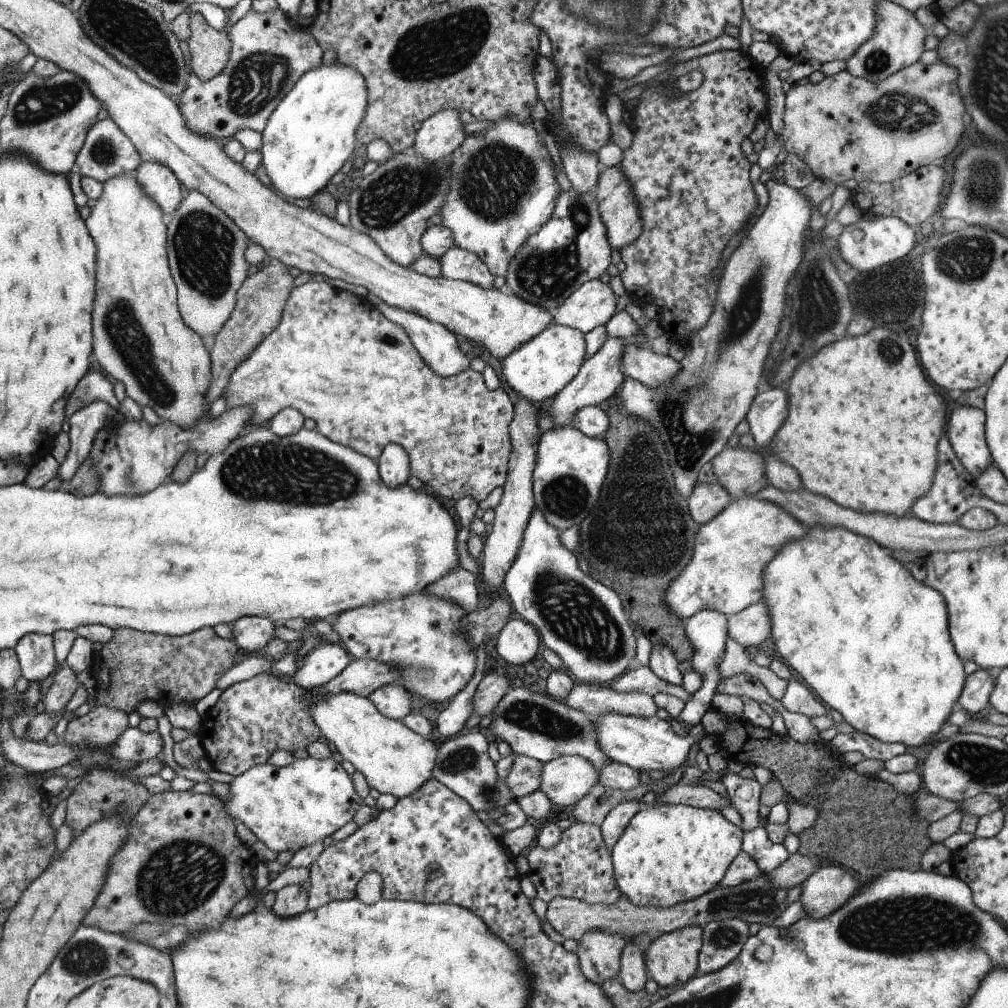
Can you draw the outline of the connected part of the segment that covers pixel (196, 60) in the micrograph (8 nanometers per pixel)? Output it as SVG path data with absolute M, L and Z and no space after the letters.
M192 13L190 16L190 38L186 43L192 74L196 74L200 81L208 81L225 71L232 41L228 32L213 28L202 14Z

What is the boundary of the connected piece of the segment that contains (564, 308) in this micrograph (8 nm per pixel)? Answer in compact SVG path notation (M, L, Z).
M592 280L582 284L556 310L555 323L580 330L582 334L606 325L616 313L616 294L609 284L602 280Z

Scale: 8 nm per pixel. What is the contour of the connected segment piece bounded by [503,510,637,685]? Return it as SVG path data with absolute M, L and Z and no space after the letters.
M533 510L522 536L518 556L510 566L503 585L517 616L536 628L541 636L541 645L556 653L572 678L575 677L580 684L609 685L637 665L636 633L627 620L620 596L582 572L576 552L571 552L560 542L560 533L546 522L542 512Z

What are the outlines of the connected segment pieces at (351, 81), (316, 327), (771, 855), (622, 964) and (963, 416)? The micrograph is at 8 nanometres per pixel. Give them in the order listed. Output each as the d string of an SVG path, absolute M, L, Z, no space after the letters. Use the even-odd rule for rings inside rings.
M336 61L330 66L321 64L314 70L308 70L294 84L294 88L280 100L262 132L261 164L274 187L288 198L296 200L312 198L316 192L322 192L330 184L330 178L338 174L338 170L354 152L356 148L354 136L357 136L358 126L361 126L366 116L366 106L368 106L366 80L356 68L346 64L342 66Z
M325 281L312 282L293 288L291 296L288 298L287 305L285 306L280 324L252 350L252 354L250 354L244 362L238 364L238 368L234 370L234 374L232 374L232 378L230 378L230 382L228 382L228 387L224 390L221 397L226 400L226 410L224 410L224 412L230 410L230 408L242 408L242 406L244 406L244 408L248 408L248 406L252 408L252 410L250 410L250 418L248 418L248 426L261 425L264 422L272 420L274 416L276 416L278 412L282 412L284 408L294 408L294 410L298 410L304 418L313 420L316 423L316 430L320 432L322 436L326 436L329 440L348 446L376 462L379 460L382 450L384 450L388 444L400 444L409 456L410 476L419 478L427 490L437 497L458 501L466 496L471 496L477 502L480 502L486 500L495 488L505 486L507 482L508 462L512 448L510 422L512 422L512 418L514 418L515 408L515 405L512 404L512 400L510 400L510 396L500 387L498 390L488 390L482 379L482 374L474 372L471 368L460 372L460 374L456 374L456 376L450 376L450 378L444 378L444 376L434 374L434 372L424 364L424 360L420 358L420 354L418 354L416 348L412 345L406 330L404 330L400 324L387 320L386 316L381 314L376 306L367 298L337 289Z
M761 825L754 830L743 832L741 850L756 861L762 873L776 870L791 854L783 844L774 844Z
M626 944L619 962L619 980L628 992L644 990L648 978L644 953L637 944Z
M960 405L948 423L947 436L962 466L972 475L979 475L988 465L994 464L985 439L984 410Z

